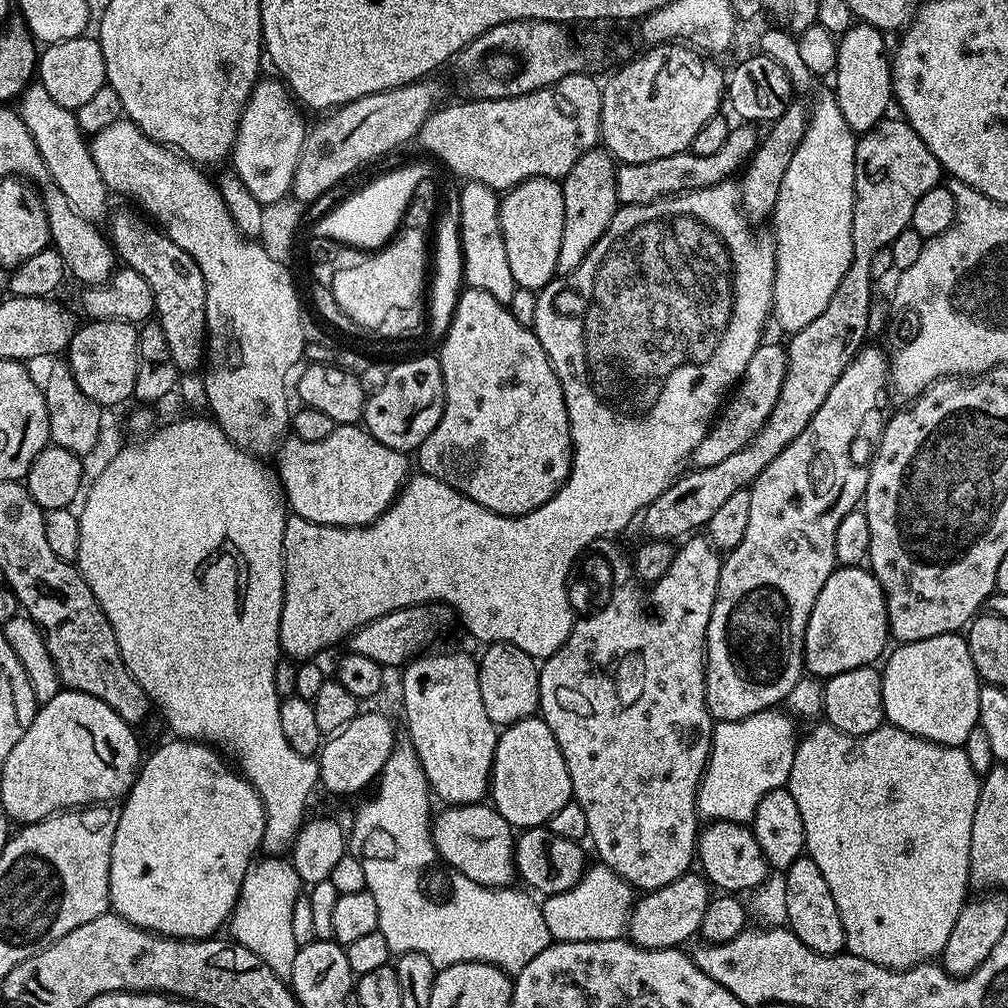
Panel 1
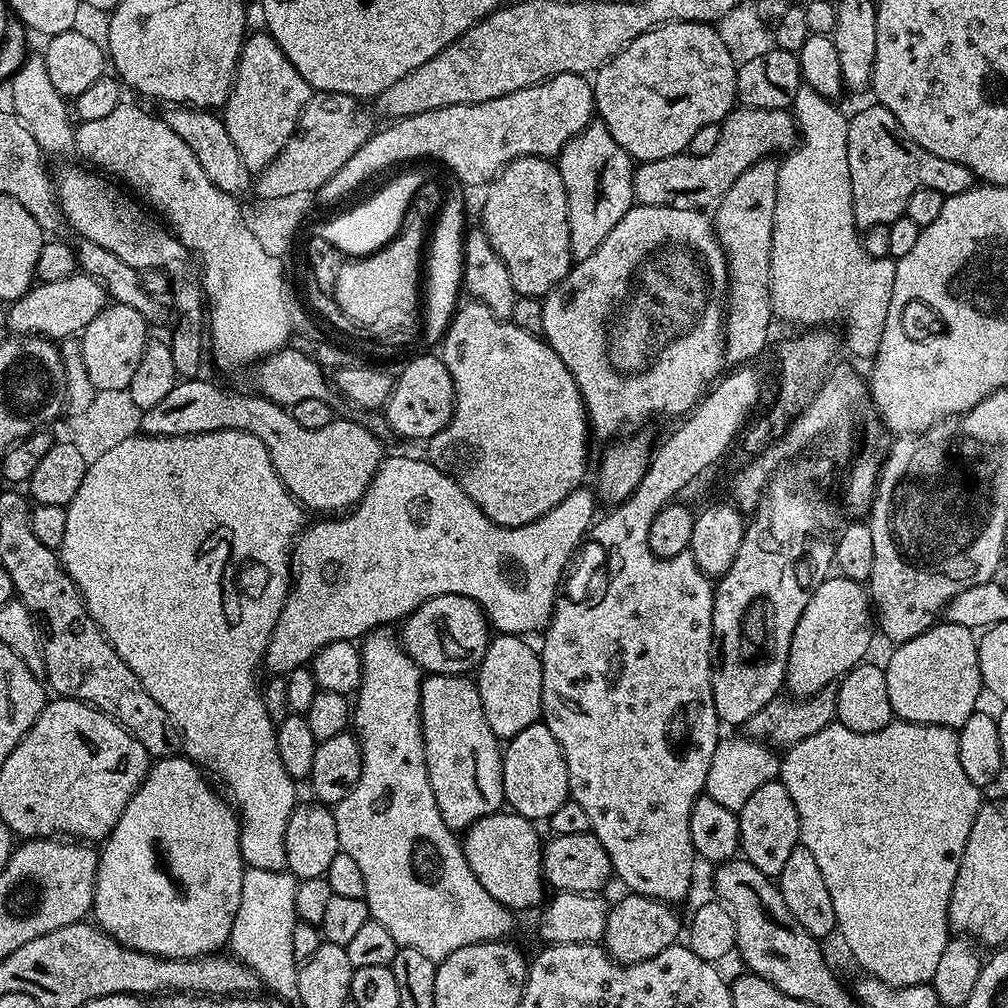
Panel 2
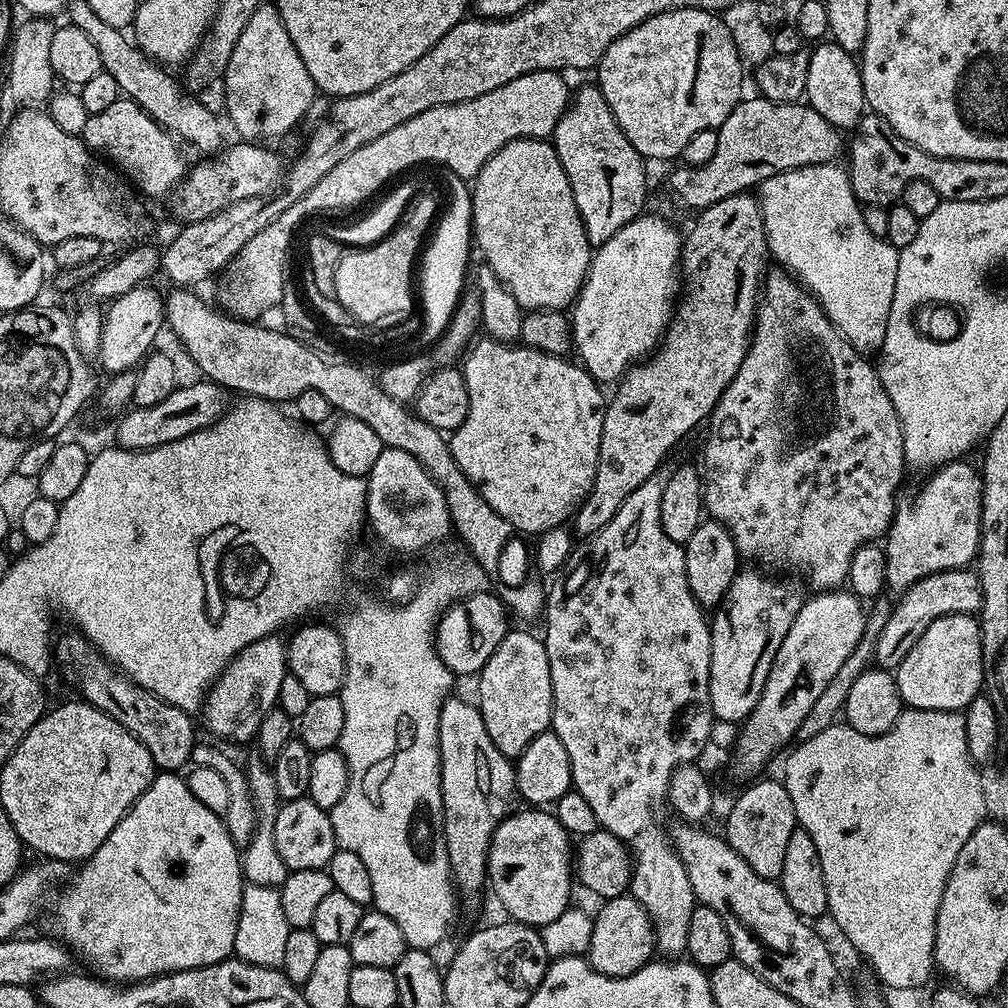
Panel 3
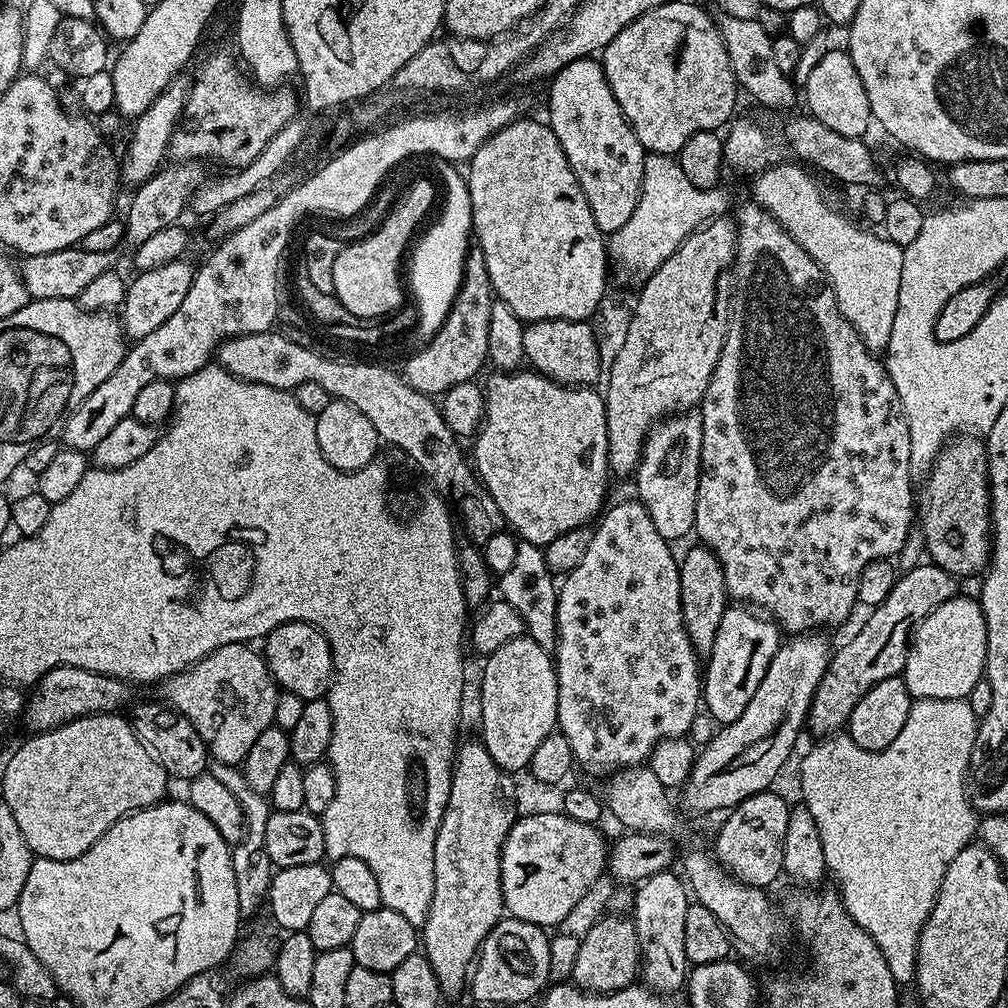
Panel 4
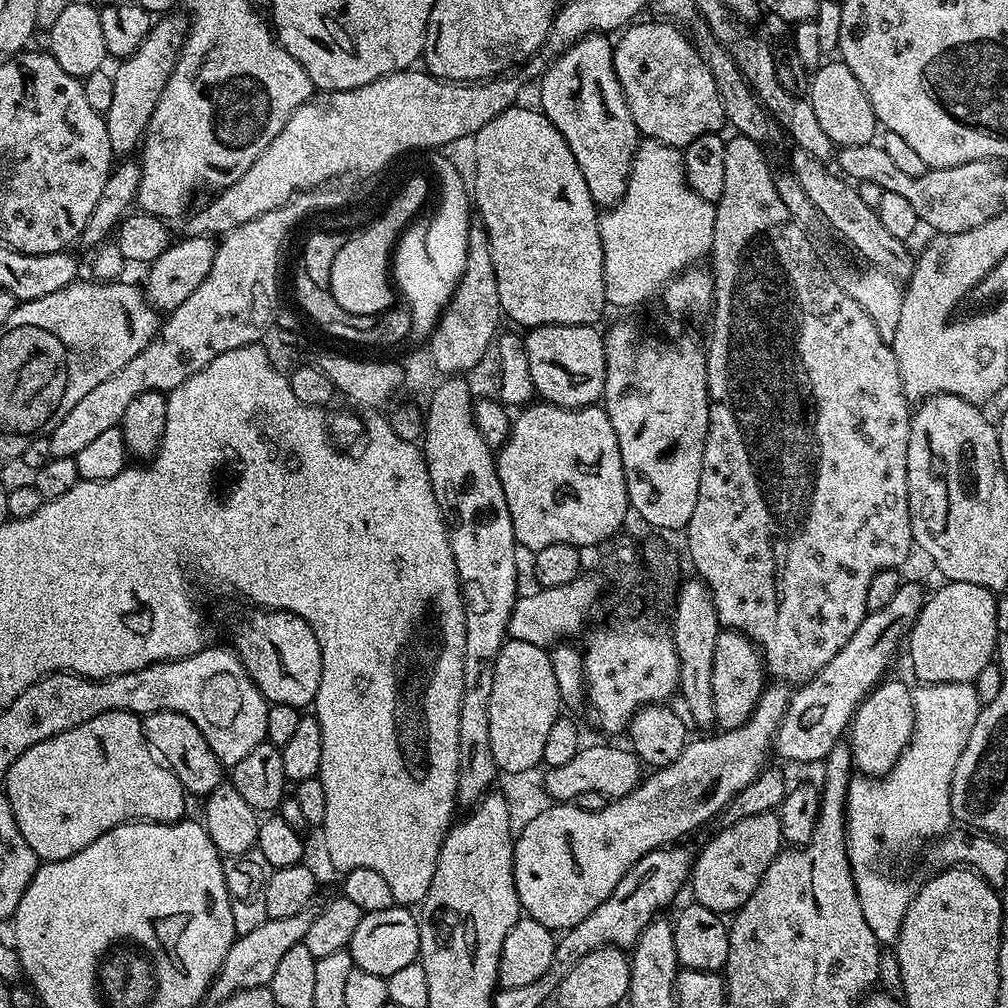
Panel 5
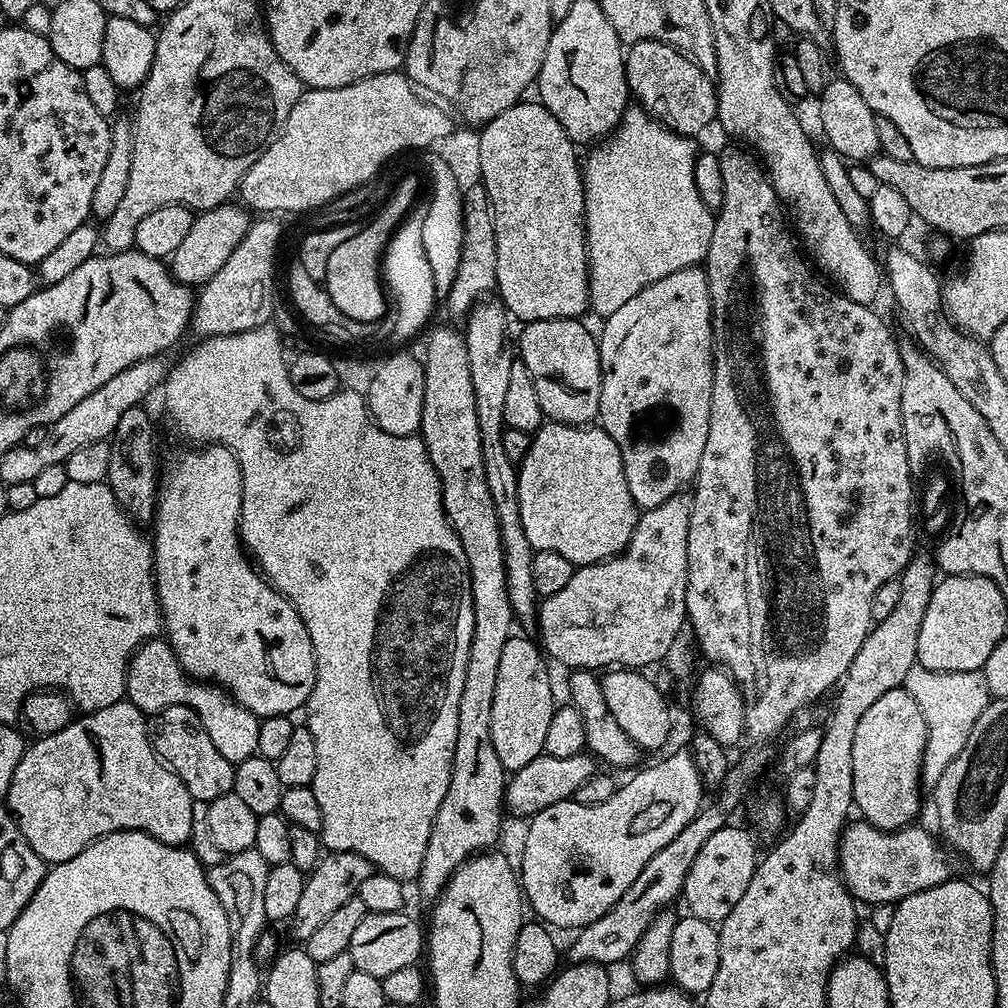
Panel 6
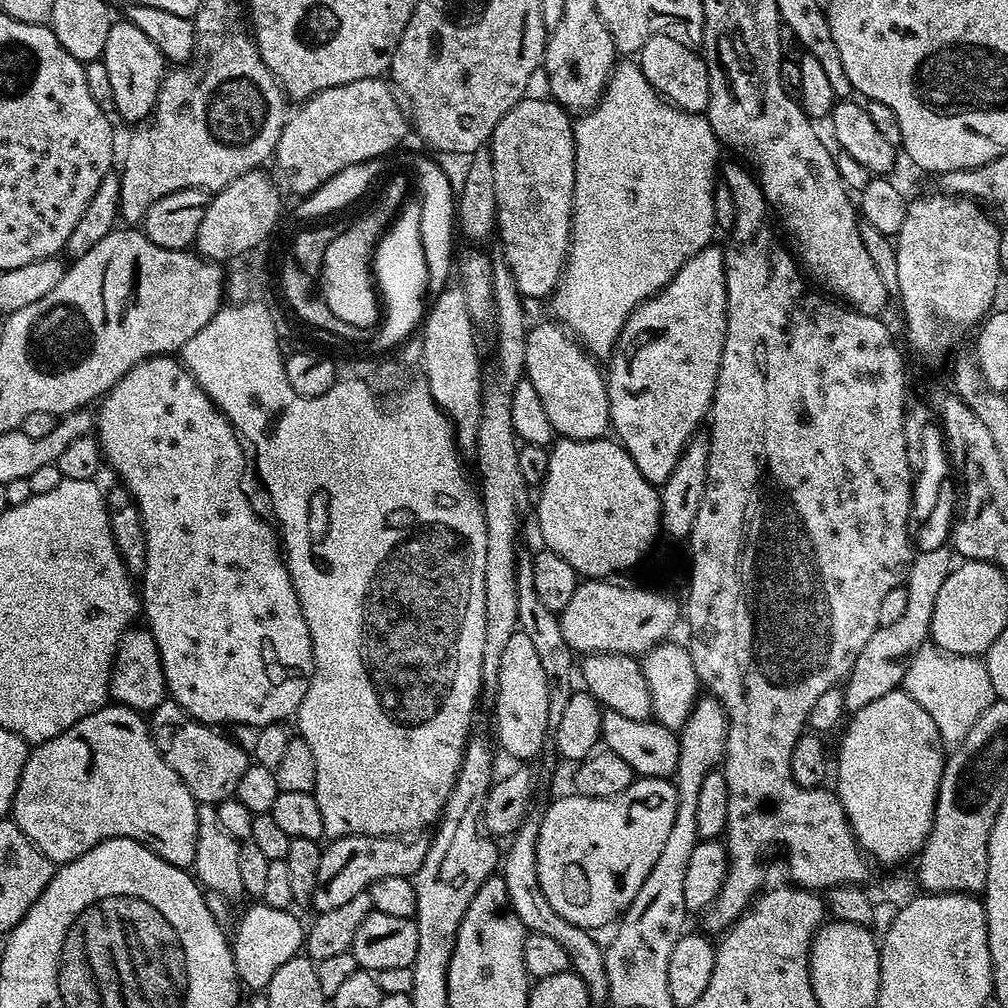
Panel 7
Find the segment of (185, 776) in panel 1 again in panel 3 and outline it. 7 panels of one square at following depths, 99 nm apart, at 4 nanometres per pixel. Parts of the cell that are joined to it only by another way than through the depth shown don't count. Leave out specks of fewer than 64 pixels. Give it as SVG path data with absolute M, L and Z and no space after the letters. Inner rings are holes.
M161 771L152 780L152 785L136 799L128 813L110 830L106 842L94 850L94 854L83 861L80 873L72 880L68 889L63 889L64 897L56 908L56 928L60 931L59 939L73 953L84 956L91 971L97 977L109 982L139 982L150 980L154 976L165 976L168 972L185 972L191 968L205 968L211 964L217 964L229 959L233 955L236 946L236 931L238 930L238 918L246 881L242 875L242 856L236 844L231 840L227 832L227 826L222 816L208 809L190 792L188 781L183 775L176 772Z

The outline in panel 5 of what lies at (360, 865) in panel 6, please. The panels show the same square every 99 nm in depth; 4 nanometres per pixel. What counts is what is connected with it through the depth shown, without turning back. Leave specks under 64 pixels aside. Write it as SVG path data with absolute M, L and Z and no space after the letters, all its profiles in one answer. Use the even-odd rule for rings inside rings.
M307 907L290 918L266 919L260 926L237 935L228 945L228 953L224 955L220 973L216 975L208 990L207 999L219 1002L244 988L262 988L271 985L278 962L282 962L290 946L298 946L304 942L306 930L310 930L310 922L314 922L315 917L316 912L311 907Z

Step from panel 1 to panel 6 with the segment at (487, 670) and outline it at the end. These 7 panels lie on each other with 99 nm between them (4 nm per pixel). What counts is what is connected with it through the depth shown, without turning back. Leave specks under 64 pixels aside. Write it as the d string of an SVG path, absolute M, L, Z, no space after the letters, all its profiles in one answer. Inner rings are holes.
M513 634L508 637L506 646L502 646L502 663L498 666L498 682L494 685L494 710L490 710L490 738L494 741L498 762L502 762L505 773L522 770L522 766L527 766L534 762L534 758L541 756L546 746L546 733L554 711L552 680L548 677L547 663L549 661L541 645L527 635Z

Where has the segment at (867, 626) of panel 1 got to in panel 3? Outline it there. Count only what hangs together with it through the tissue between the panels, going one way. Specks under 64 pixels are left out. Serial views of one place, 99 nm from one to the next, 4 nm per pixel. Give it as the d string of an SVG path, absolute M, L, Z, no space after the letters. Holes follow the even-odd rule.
M824 590L819 594L812 594L809 600L805 599L801 603L790 630L786 630L786 638L782 638L782 646L778 646L778 654L774 654L774 662L770 666L766 686L762 686L762 694L754 710L739 729L739 736L735 742L734 751L731 753L734 775L741 776L744 782L759 777L763 773L760 771L771 762L772 755L779 748L787 749L797 739L799 727L813 709L814 702L821 697L822 690L829 686L830 680L834 678L838 670L842 669L842 662L846 661L864 636L866 625L864 625L863 607L865 608L865 605L860 597L853 596L848 590Z

